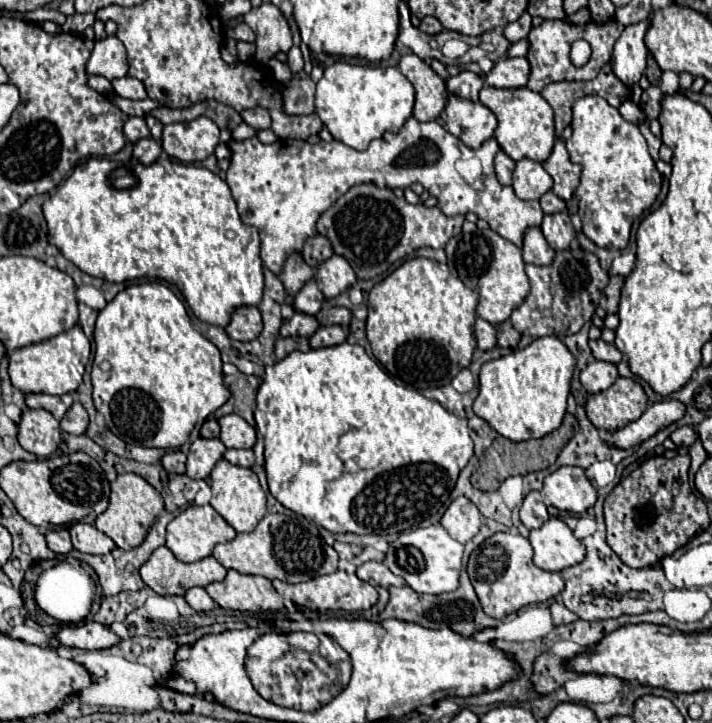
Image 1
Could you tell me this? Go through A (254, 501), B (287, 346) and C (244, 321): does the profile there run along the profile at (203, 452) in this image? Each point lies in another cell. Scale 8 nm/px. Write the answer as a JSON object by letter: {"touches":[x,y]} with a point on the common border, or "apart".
{"A":{"touches":[213,467]},"B":"apart","C":"apart"}

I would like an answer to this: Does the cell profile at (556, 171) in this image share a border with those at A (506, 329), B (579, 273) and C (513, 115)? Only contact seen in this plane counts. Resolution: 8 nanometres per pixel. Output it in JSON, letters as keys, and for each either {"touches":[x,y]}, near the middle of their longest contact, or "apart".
{"A":"apart","B":"apart","C":{"touches":[551,151]}}

